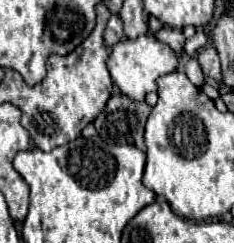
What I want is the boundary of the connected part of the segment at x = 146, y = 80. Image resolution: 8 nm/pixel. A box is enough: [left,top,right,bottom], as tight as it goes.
[107,35,177,101]

